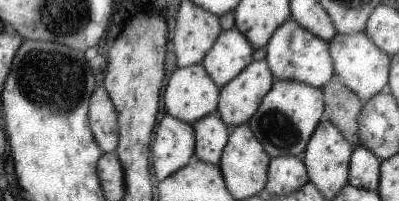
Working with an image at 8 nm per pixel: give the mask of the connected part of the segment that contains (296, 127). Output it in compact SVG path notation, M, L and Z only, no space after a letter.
M276 80L260 103L259 110L247 124L271 158L286 155L302 156L308 142L311 141L312 134L319 126L322 115L324 115L324 101L320 89L296 80Z

